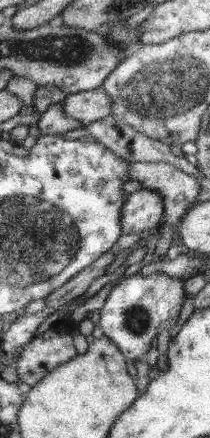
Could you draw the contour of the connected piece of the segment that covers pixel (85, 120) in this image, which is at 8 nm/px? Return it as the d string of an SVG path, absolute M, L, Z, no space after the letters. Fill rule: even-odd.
M104 89L68 94L64 100L66 115L82 121L82 126L110 115L112 97Z

